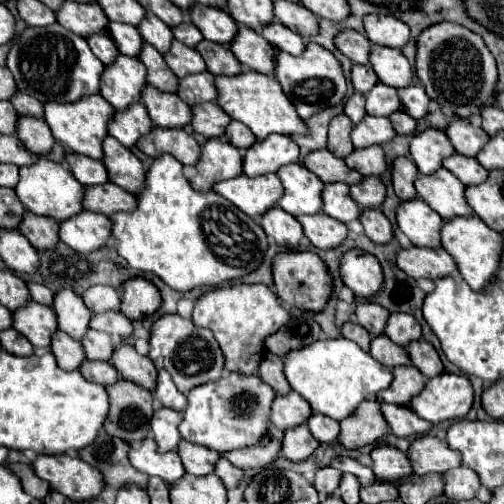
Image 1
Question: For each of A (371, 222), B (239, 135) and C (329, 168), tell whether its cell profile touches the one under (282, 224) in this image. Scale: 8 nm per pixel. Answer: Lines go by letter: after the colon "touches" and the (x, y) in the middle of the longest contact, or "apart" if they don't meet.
A: apart
B: apart
C: apart

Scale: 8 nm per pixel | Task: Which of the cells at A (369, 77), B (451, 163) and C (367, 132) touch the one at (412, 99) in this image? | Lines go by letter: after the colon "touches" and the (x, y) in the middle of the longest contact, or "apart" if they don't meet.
A: apart
B: apart
C: apart

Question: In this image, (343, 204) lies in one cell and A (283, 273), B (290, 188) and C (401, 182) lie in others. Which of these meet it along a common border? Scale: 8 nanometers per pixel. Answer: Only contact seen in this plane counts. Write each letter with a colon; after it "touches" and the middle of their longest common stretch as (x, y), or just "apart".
A: apart
B: touches (322, 198)
C: apart

